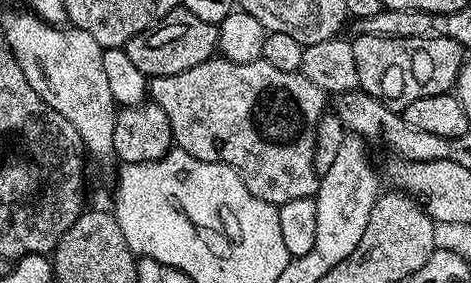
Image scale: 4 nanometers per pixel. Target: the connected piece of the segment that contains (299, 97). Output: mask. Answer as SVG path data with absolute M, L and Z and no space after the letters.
M214 58L207 62L199 62L199 66L191 66L191 70L183 70L179 74L167 74L166 76L155 76L148 81L148 95L152 103L158 104L167 114L167 122L171 122L173 131L173 142L178 148L182 148L187 154L199 158L203 162L215 162L216 164L229 164L241 175L241 181L259 198L268 204L280 206L283 203L291 202L292 199L316 197L319 183L319 173L313 168L313 146L315 142L314 132L317 130L317 123L327 112L327 94L315 82L311 82L303 73L284 72L275 70L267 61L259 59L246 64L236 64L224 58Z

